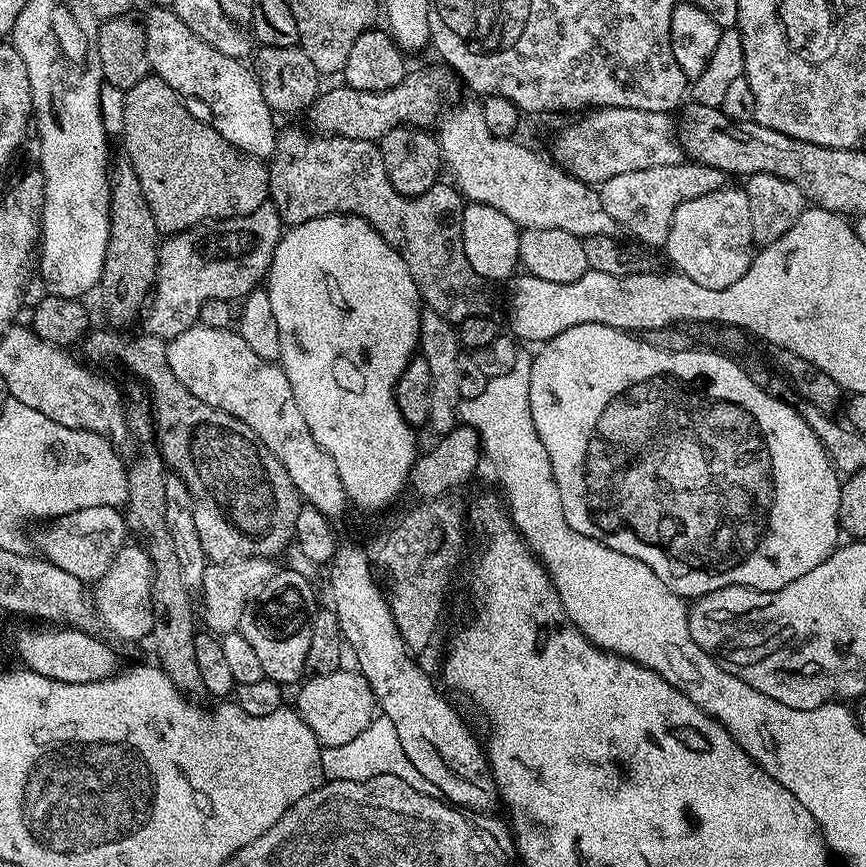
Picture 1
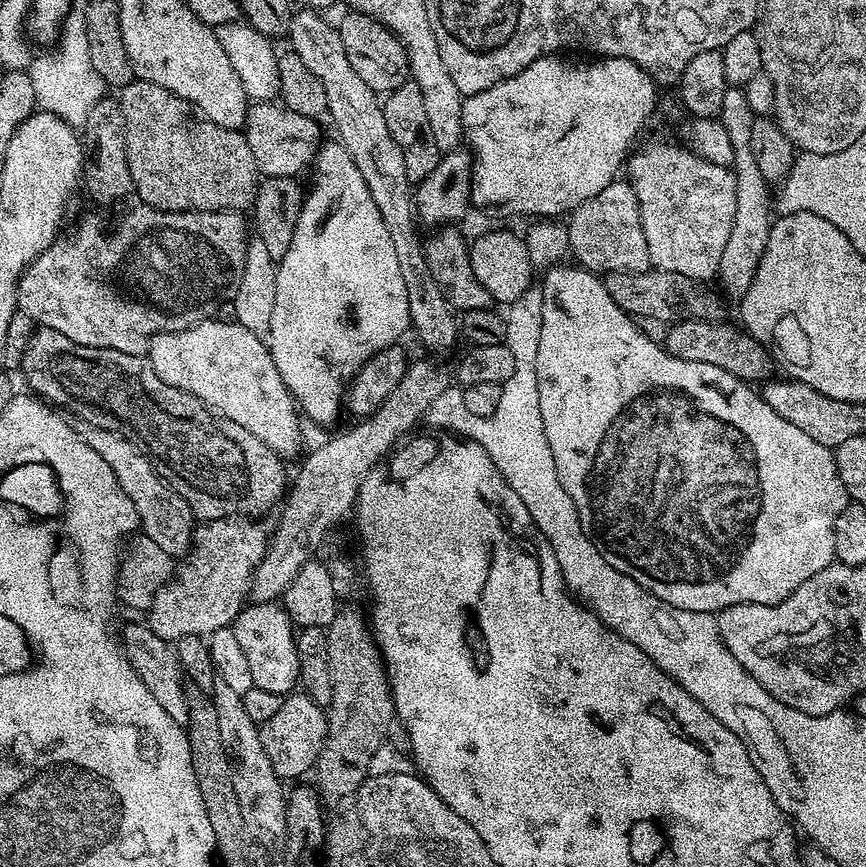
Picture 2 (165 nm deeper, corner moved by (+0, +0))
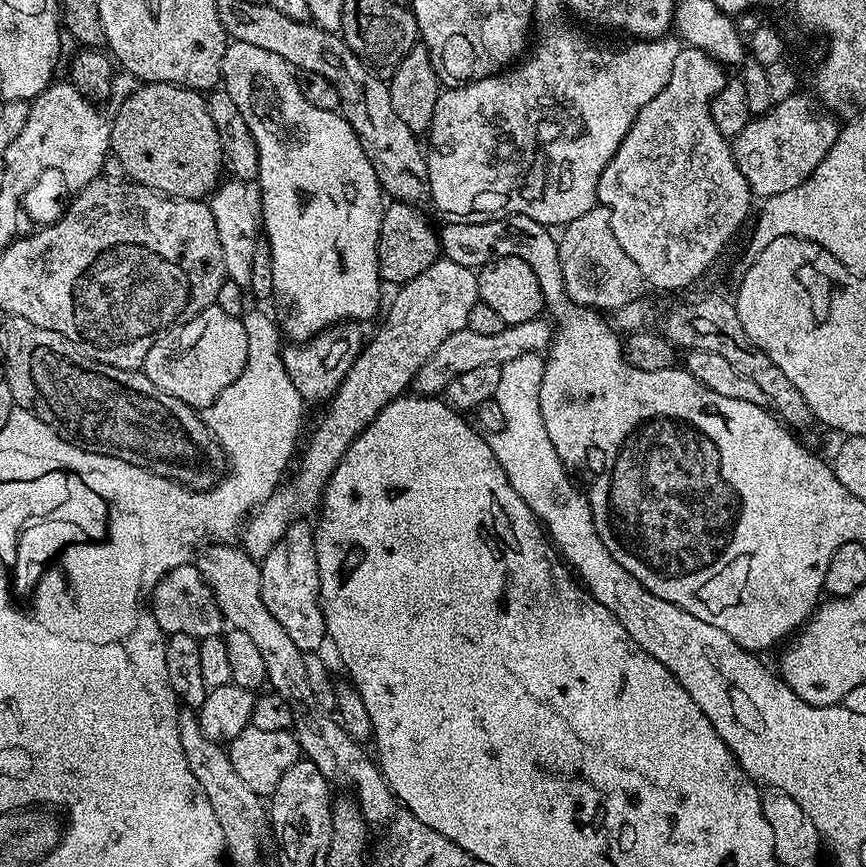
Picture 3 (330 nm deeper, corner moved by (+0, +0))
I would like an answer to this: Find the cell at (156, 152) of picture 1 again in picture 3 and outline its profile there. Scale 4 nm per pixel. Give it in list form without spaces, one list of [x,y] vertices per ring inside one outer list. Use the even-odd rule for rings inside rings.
[[[155,82],[141,83],[137,88],[130,93],[129,96],[123,97],[119,101],[120,109],[116,112],[116,117],[113,115],[110,120],[110,152],[120,163],[120,168],[125,172],[123,175],[127,177],[131,183],[140,184],[143,188],[150,188],[153,192],[165,197],[175,198],[178,200],[204,200],[211,197],[221,183],[222,175],[226,165],[224,163],[224,147],[220,141],[218,130],[214,126],[214,118],[210,118],[210,110],[208,109],[207,99],[194,88],[183,88],[180,84],[158,84]]]

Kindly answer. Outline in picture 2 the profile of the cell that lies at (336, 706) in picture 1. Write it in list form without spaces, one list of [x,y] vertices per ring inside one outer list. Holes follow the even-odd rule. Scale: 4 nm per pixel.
[[[289,694],[284,697],[282,706],[278,706],[277,712],[275,712],[275,714],[272,715],[272,717],[270,717],[270,722],[266,722],[265,724],[259,725],[259,729],[260,729],[262,747],[265,750],[266,754],[269,755],[270,762],[273,763],[274,774],[279,776],[280,780],[284,782],[289,782],[289,780],[293,779],[292,781],[295,781],[297,778],[300,778],[300,777],[295,778],[295,776],[300,776],[303,774],[303,772],[311,773],[313,769],[315,769],[316,759],[318,758],[318,754],[322,750],[325,738],[327,738],[328,736],[328,718],[325,709],[321,707],[321,705],[315,704],[313,700],[310,699],[309,696],[305,696],[303,694]]]

